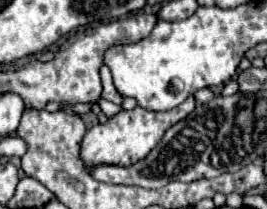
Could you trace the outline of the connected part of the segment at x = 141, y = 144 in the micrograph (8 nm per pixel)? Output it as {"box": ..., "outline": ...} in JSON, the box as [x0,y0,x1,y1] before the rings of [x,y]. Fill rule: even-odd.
{"box":[80,98,196,170],"outline":[[[188,98],[186,102],[182,102],[180,106],[176,106],[174,110],[168,110],[168,112],[150,112],[140,106],[130,112],[120,110],[114,118],[108,120],[108,124],[98,124],[86,132],[86,136],[82,140],[82,150],[80,150],[80,158],[86,166],[86,170],[92,170],[94,166],[102,166],[102,164],[132,166],[134,162],[140,162],[162,140],[164,132],[170,126],[174,126],[176,122],[180,122],[182,118],[186,118],[194,110],[194,106],[196,106],[196,100]]]}

